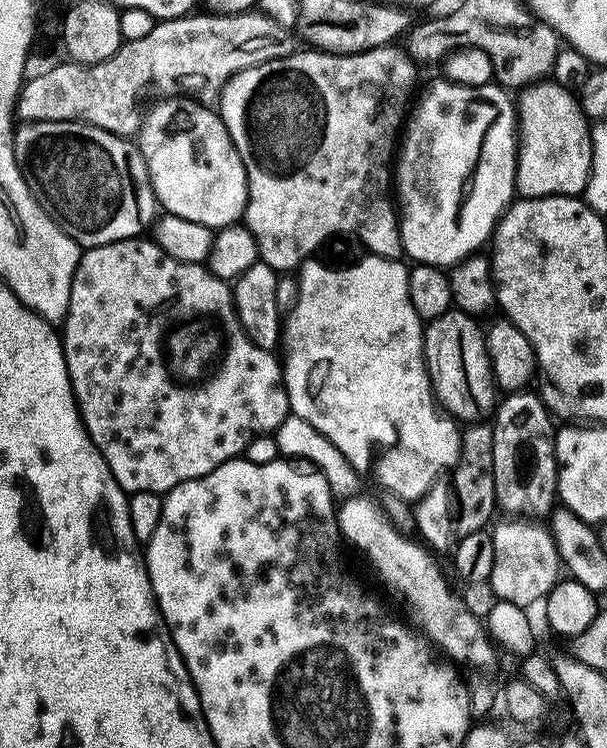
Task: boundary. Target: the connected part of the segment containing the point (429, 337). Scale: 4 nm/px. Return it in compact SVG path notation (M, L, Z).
M449 310L427 321L424 329L424 363L428 365L432 390L447 415L460 422L479 421L498 404L498 388L494 383L492 364L484 348L481 329L476 329L476 323L466 312Z

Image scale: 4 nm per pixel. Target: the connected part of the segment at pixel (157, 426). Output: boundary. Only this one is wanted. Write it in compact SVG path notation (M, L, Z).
M133 238L119 240L113 244L103 244L89 248L80 257L80 265L72 279L72 301L68 303L68 313L62 321L62 343L64 361L68 367L68 377L72 392L80 410L80 418L88 429L88 437L96 444L96 449L110 466L114 478L125 493L158 492L166 494L182 480L193 480L210 474L228 460L235 460L243 453L244 447L256 436L275 433L285 418L289 416L288 392L284 389L282 364L271 352L254 346L252 339L244 333L240 318L236 313L236 303L232 300L232 288L220 280L204 264L187 264L170 258L156 245L155 239Z

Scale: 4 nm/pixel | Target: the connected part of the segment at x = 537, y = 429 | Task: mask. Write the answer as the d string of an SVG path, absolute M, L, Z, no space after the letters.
M528 390L513 391L505 400L503 397L494 412L494 490L497 505L510 511L507 513L542 518L551 513L558 500L556 441L543 399L524 391Z

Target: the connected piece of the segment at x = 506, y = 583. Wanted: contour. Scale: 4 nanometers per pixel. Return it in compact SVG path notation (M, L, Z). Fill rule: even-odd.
M506 518L491 529L494 542L494 570L490 581L496 600L521 606L534 598L547 596L562 576L560 555L552 537L551 527L536 518ZM544 523L544 524L542 524ZM497 527L497 528L496 528Z

